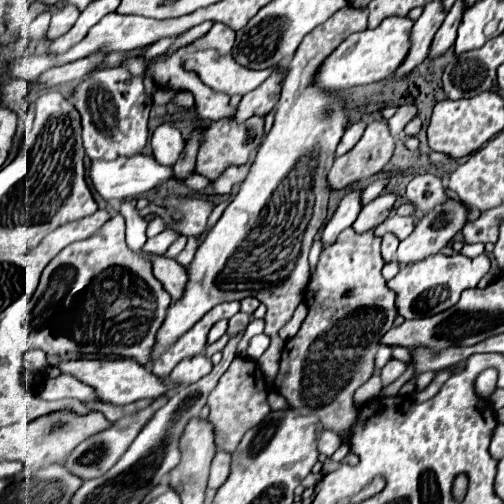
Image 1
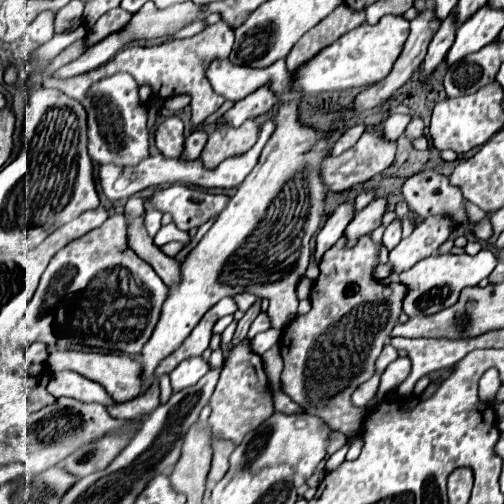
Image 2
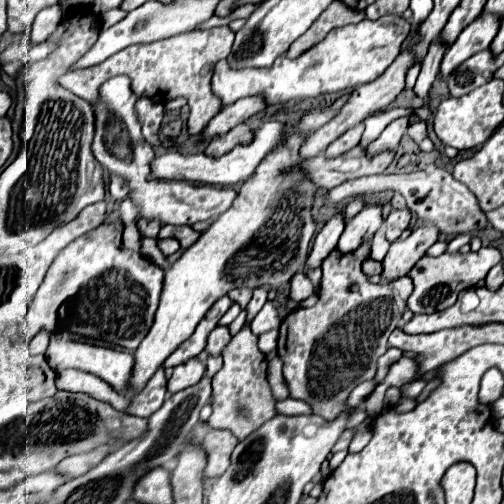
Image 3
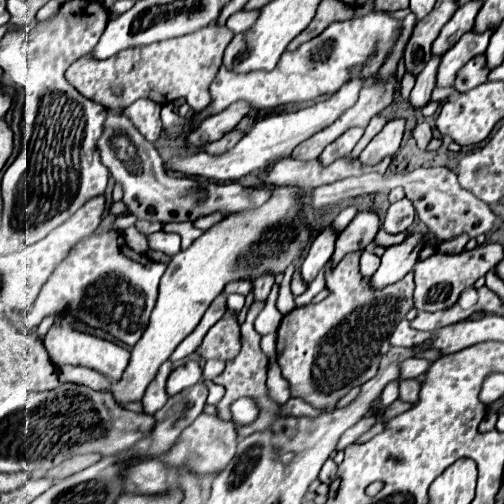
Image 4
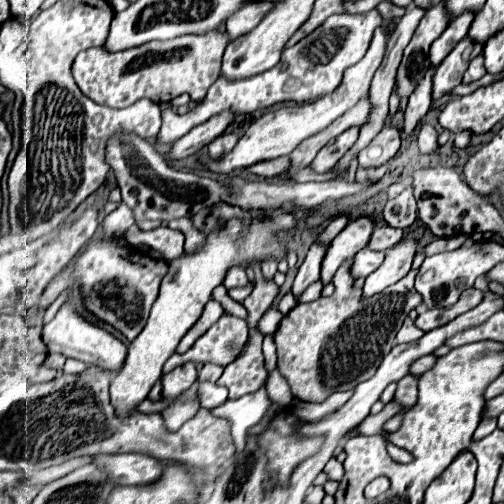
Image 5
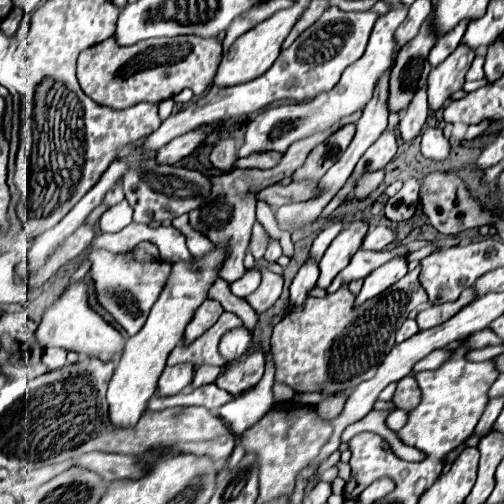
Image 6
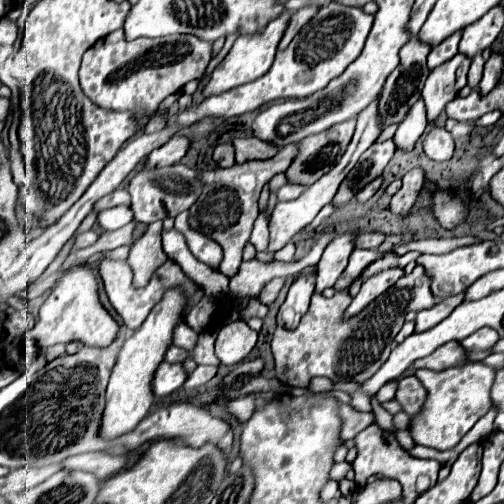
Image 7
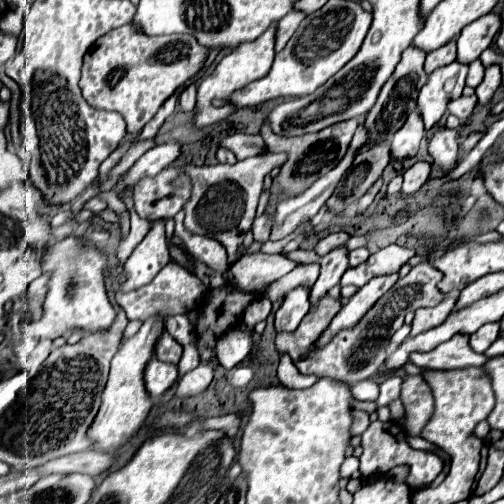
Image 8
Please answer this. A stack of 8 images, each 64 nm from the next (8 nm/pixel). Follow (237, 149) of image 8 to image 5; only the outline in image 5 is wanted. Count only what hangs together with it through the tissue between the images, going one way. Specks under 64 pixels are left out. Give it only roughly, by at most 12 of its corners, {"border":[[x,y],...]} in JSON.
{"border":[[288,156],[256,162],[244,172],[274,178],[288,168]]}

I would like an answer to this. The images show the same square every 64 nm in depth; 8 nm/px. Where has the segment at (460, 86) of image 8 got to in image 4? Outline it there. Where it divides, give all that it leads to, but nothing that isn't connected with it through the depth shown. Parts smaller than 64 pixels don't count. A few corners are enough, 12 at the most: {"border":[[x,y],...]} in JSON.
{"border":[[492,30],[466,32],[440,60],[436,86],[446,88],[458,70],[484,54]]}

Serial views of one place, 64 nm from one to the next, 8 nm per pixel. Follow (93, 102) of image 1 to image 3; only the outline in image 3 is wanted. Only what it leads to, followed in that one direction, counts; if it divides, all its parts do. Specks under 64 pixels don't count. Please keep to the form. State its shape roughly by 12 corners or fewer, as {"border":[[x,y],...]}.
{"border":[[128,76],[102,84],[92,152],[126,180],[142,218],[188,224],[224,214],[228,186],[148,180]]}

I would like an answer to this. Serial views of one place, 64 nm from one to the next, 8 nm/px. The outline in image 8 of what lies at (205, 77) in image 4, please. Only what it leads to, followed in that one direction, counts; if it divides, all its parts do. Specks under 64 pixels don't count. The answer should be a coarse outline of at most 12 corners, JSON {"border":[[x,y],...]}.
{"border":[[124,24],[84,56],[80,88],[138,134],[208,50]]}

